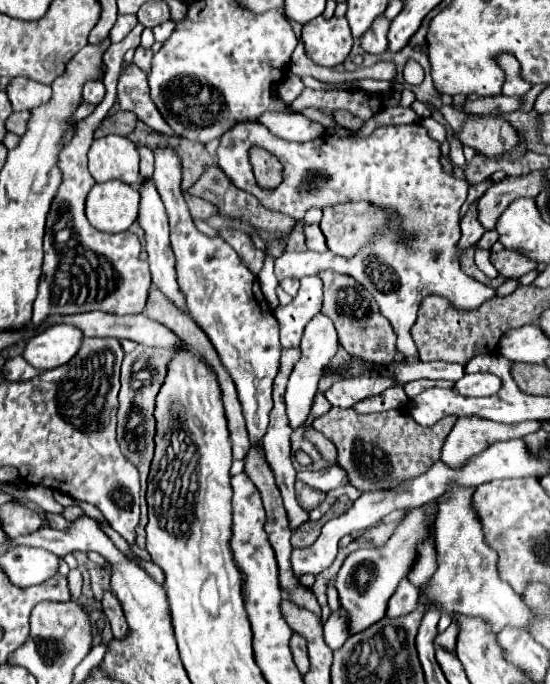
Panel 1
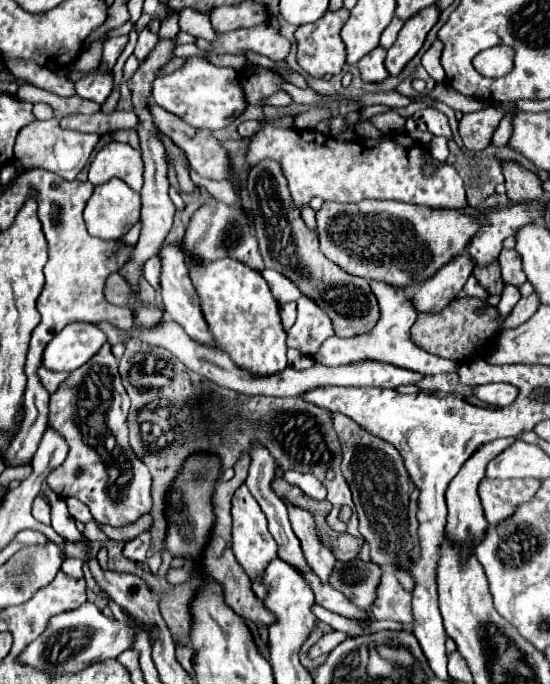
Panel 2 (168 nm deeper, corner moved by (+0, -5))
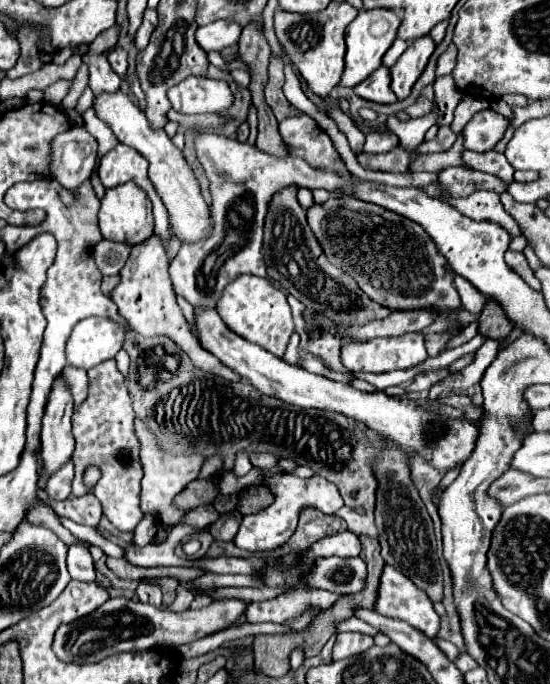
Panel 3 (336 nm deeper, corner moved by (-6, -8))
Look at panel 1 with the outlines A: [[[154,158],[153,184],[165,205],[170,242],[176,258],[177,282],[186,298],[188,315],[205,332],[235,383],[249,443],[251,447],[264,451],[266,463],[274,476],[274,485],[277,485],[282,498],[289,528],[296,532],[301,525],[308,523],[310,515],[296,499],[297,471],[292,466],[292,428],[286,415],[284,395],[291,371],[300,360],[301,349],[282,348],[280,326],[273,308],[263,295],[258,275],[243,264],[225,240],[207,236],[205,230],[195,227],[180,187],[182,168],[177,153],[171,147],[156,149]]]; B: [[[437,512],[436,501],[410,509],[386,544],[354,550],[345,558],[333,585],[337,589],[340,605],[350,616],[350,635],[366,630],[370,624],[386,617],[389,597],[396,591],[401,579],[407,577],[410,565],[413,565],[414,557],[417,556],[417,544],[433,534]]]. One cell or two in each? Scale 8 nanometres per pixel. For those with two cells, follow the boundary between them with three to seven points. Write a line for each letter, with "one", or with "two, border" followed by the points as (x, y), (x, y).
A: two, border (284, 349), (280, 353), (279, 367), (271, 386), (272, 405), (262, 439), (262, 448)
B: one

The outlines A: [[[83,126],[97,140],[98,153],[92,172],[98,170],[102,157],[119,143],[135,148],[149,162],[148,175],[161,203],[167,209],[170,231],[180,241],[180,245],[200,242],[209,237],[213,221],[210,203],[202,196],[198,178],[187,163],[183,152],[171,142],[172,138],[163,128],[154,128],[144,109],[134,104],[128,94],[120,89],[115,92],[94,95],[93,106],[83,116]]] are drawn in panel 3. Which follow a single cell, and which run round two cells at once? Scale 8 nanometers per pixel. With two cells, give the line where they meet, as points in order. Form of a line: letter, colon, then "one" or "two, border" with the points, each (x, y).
A: two, border (92, 106), (94, 113), (112, 131), (119, 142)

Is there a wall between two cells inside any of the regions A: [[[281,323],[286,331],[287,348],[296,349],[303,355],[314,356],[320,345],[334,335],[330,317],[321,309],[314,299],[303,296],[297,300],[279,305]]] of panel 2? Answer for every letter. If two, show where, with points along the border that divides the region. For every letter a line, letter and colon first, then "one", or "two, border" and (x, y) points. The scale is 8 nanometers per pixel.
A: two, border (296, 302), (296, 318), (287, 331)

